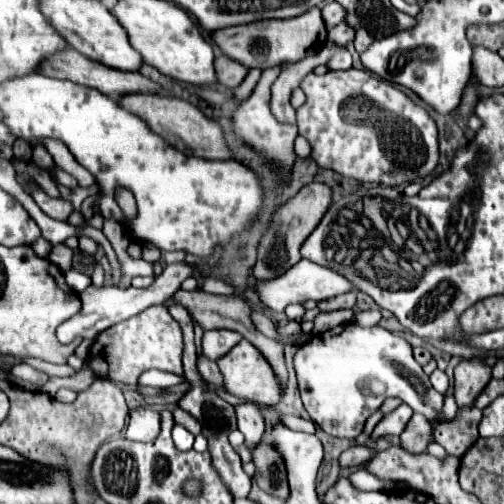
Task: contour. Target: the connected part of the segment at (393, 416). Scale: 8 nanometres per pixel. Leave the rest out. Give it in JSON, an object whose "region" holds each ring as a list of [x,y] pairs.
{"region":[[[401,404],[397,406],[393,412],[389,412],[373,430],[373,438],[379,438],[379,436],[385,436],[385,434],[395,434],[399,436],[405,428],[405,424],[409,422],[413,410],[407,406],[407,404]]]}

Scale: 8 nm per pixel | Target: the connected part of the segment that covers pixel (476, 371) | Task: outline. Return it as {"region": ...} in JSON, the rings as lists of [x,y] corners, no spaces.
{"region":[[[483,358],[461,360],[455,368],[455,398],[459,406],[473,404],[479,392],[491,380],[491,366],[483,362]]]}

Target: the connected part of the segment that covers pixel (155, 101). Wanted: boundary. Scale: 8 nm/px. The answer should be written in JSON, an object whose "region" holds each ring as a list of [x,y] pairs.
{"region":[[[139,92],[121,96],[119,102],[127,112],[133,112],[141,120],[145,120],[145,124],[153,132],[157,132],[161,138],[165,138],[167,144],[173,144],[179,150],[199,156],[199,158],[209,158],[209,160],[229,160],[231,158],[231,152],[225,144],[221,126],[217,122],[205,118],[201,114],[201,110],[195,108],[193,104],[189,104],[181,98],[171,98],[171,96],[161,96],[161,94],[139,94]]]}

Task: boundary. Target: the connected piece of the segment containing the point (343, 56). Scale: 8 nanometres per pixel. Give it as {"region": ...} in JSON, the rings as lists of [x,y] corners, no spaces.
{"region":[[[341,46],[327,62],[327,70],[347,70],[347,68],[351,68],[351,54],[347,52],[345,46]]]}

